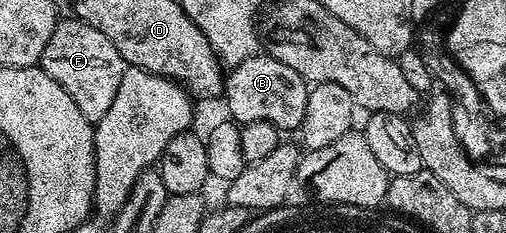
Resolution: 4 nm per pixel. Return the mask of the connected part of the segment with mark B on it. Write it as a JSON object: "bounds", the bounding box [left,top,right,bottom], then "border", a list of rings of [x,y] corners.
{"bounds":[223,51,310,131],"border":[[[258,51],[253,57],[244,59],[228,70],[223,102],[229,108],[228,116],[241,125],[266,121],[282,131],[297,131],[300,130],[303,115],[307,112],[310,88],[310,82],[301,78],[299,71],[287,67],[287,63],[279,63],[279,59],[270,57],[264,51]]]}

